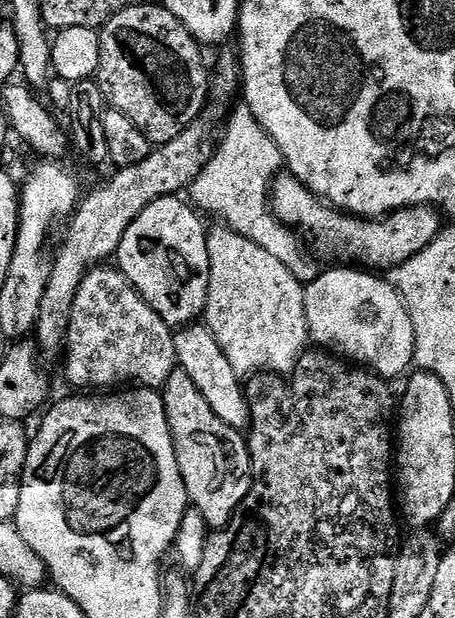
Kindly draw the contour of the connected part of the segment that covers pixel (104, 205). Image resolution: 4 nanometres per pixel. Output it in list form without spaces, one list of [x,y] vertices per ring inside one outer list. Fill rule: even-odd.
[[[191,129],[182,131],[173,141],[156,146],[151,150],[149,157],[145,157],[145,161],[141,161],[141,165],[118,168],[114,172],[115,176],[104,187],[89,195],[84,194],[80,198],[69,220],[71,228],[67,231],[67,237],[63,241],[59,255],[57,251],[51,264],[51,276],[47,282],[45,297],[41,297],[41,309],[37,313],[37,321],[35,322],[33,343],[37,348],[38,358],[44,364],[55,363],[58,359],[60,362],[61,356],[64,354],[67,346],[67,330],[71,324],[71,314],[73,313],[73,301],[77,297],[77,289],[81,289],[81,281],[85,281],[85,277],[95,267],[106,264],[118,256],[121,237],[125,237],[129,225],[133,225],[133,221],[137,221],[137,217],[144,209],[153,205],[153,201],[170,199],[186,192],[211,160],[213,143],[210,143],[205,136],[194,135],[195,133]]]

